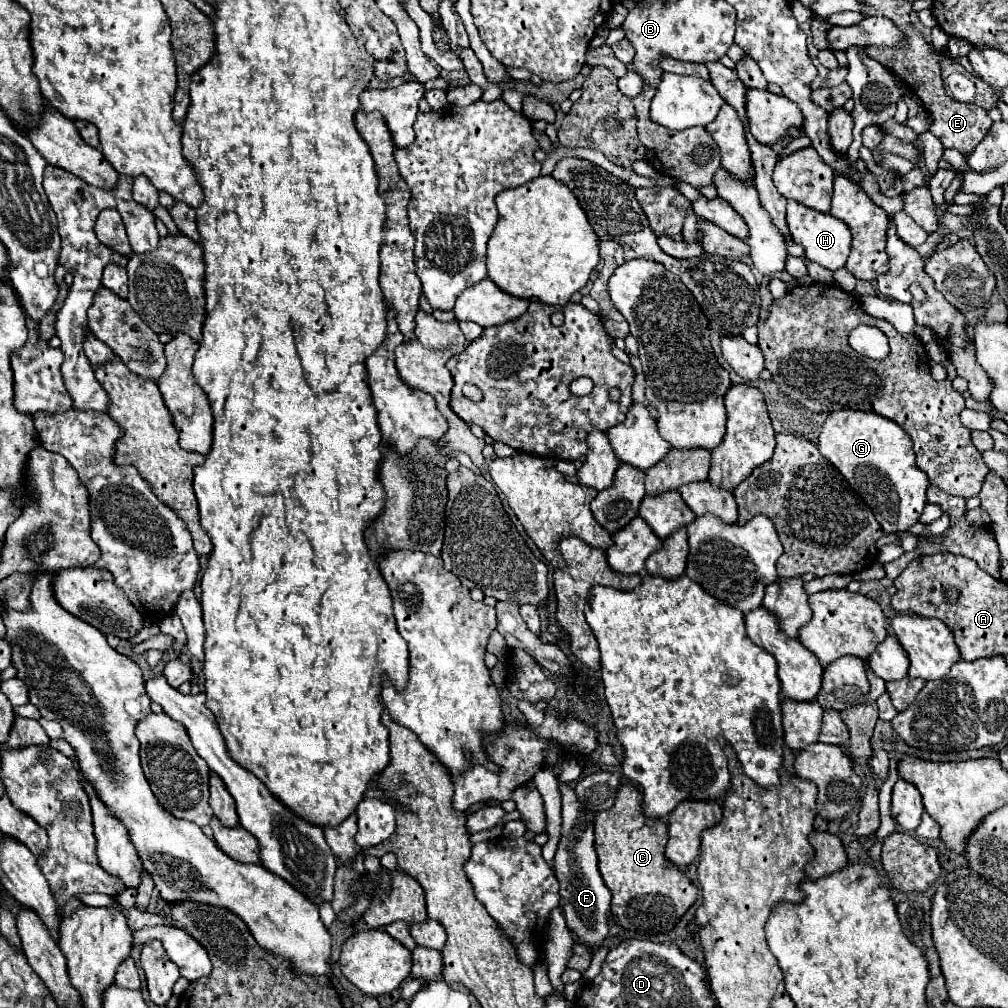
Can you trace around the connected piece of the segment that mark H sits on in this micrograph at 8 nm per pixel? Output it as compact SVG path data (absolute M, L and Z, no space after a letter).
M788 199L786 221L788 221L788 229L794 237L794 243L800 243L804 247L806 257L810 261L814 261L830 271L836 271L836 269L846 265L846 259L850 255L852 235L850 235L850 229L844 221L832 217L830 213L822 213L822 211L812 209L812 207L806 207L804 203L800 203L796 199Z

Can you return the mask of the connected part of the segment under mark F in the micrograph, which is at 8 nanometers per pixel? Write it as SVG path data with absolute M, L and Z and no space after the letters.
M558 781L558 789L562 795L562 839L558 843L556 851L556 877L560 881L560 905L564 909L564 917L568 927L576 933L578 941L590 947L600 947L602 939L608 933L606 913L610 909L610 891L602 881L602 875L598 871L598 859L594 851L594 813L584 809L574 789L568 783Z

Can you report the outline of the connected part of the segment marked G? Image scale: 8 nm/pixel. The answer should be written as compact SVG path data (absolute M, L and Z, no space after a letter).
M852 409L834 411L826 417L826 421L822 425L822 431L818 437L818 449L848 479L852 489L868 503L868 507L872 507L876 521L882 525L882 529L886 533L902 533L908 527L912 527L914 523L918 523L918 519L928 503L926 489L930 487L930 483L928 483L928 477L924 475L924 471L918 469L912 441L906 435L906 431L902 431L902 427L884 419L878 413L864 413L864 411L852 411Z

